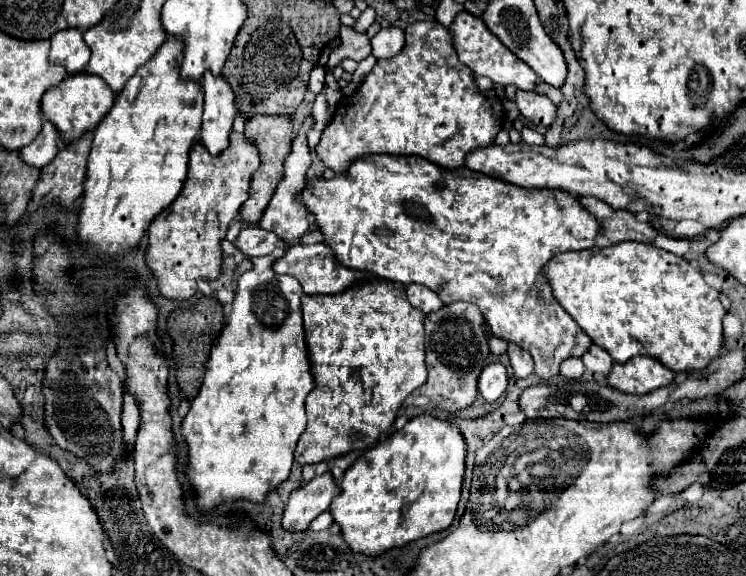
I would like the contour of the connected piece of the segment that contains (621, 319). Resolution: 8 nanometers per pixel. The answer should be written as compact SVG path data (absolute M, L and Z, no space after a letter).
M624 241L612 247L560 253L544 267L544 273L558 303L586 331L592 343L606 349L618 363L624 363L636 355L648 355L676 373L694 373L708 367L708 363L722 353L722 319L726 309L720 303L720 291L710 287L704 281L702 271L692 267L684 257L654 245Z

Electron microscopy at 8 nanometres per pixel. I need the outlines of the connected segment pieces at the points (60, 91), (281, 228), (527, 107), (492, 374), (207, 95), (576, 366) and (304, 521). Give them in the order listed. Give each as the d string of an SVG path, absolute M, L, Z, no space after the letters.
M78 73L78 75L66 77L60 85L56 85L44 93L42 115L46 121L56 125L62 141L68 145L76 137L84 135L86 131L94 131L98 127L98 123L106 117L106 113L112 109L112 105L114 105L114 93L106 87L106 83L100 77L88 75L88 73Z
M308 115L308 117L304 119L304 123L302 123L298 135L296 135L292 141L290 155L288 155L286 161L284 161L284 177L282 177L282 181L278 183L274 197L272 197L270 205L266 207L262 219L260 219L260 227L262 227L262 229L266 229L266 231L276 231L276 235L278 235L282 241L286 241L286 243L290 243L290 241L300 241L300 237L308 231L308 225L310 225L310 223L308 223L308 211L306 211L304 203L300 203L300 191L302 191L304 185L306 185L306 171L308 171L308 167L312 165L312 157L310 157L310 149L308 149L308 139L306 139L306 135L308 135L308 131L310 131L312 125L314 125L314 117Z
M516 91L516 107L520 113L534 125L552 125L556 119L556 105L544 95L538 95L534 91Z
M490 363L482 369L478 379L478 391L488 403L498 401L500 395L506 391L506 387L508 387L508 375L502 363Z
M204 73L202 91L204 91L204 117L200 143L208 149L210 155L220 155L220 151L224 151L230 143L232 121L236 117L234 93L222 75L214 77L210 73Z
M568 357L560 365L560 375L566 379L580 379L584 373L584 365L580 357Z
M330 471L312 479L304 487L292 491L282 525L286 531L306 531L308 525L330 507L330 501L340 493L340 487Z

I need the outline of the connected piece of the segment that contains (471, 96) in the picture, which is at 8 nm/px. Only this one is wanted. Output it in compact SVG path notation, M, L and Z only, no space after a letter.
M418 21L418 23L412 23L412 25L406 27L406 45L404 45L402 51L396 57L392 57L392 59L378 59L378 63L366 75L366 79L360 83L360 87L352 95L342 97L342 101L338 103L338 109L336 109L336 115L334 115L332 123L322 133L322 139L320 139L318 147L316 147L316 153L322 159L322 163L328 169L332 169L336 175L344 175L348 171L350 163L356 161L356 157L364 157L368 153L370 155L418 155L422 159L428 159L430 163L436 163L442 169L458 169L458 167L464 165L464 157L466 157L468 151L478 149L478 147L488 147L488 145L494 143L494 137L502 129L502 123L504 123L504 107L502 107L500 97L496 95L494 89L480 91L476 87L474 73L468 67L464 67L464 63L460 63L460 59L456 55L456 49L452 45L450 31L444 25L440 25L438 21Z

